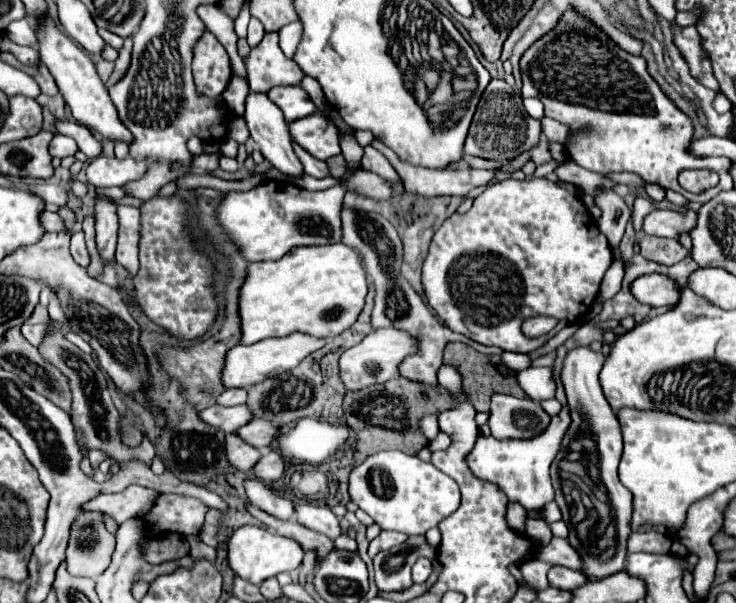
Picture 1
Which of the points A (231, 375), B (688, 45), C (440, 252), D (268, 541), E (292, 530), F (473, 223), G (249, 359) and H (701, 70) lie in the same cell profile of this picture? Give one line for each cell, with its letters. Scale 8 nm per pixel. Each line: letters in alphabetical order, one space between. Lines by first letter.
A G
B H
C F
D
E

